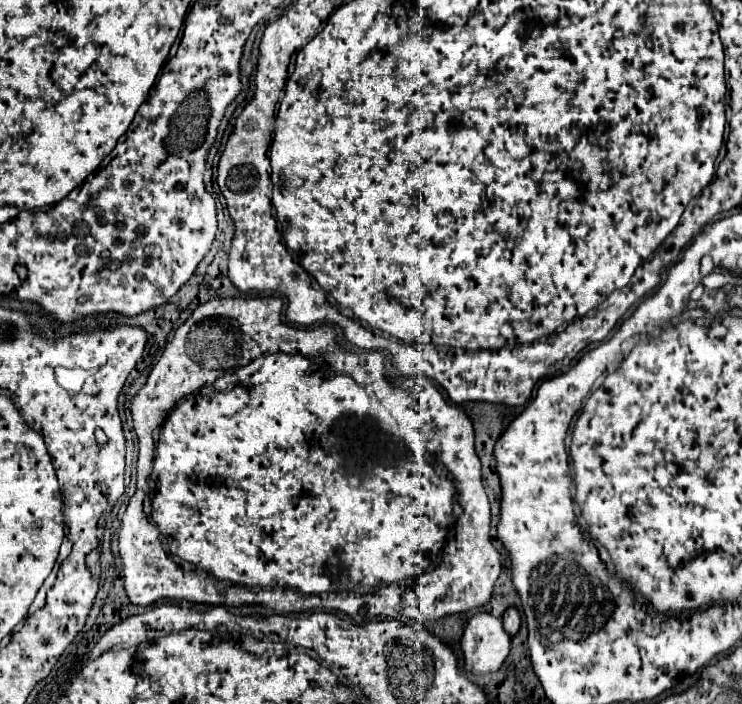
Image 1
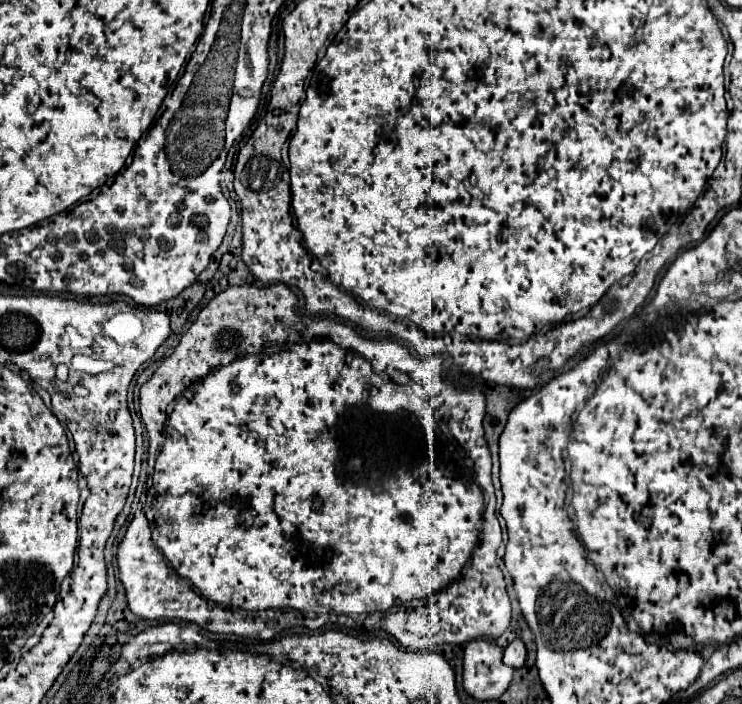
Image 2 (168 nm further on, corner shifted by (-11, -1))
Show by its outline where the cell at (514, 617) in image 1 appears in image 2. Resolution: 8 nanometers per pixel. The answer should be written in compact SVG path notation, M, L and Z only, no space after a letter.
M515 639L511 641L507 647L505 647L505 655L503 655L503 663L511 665L511 667L521 667L525 663L525 655L527 655L527 649L525 649L525 643L521 639Z

